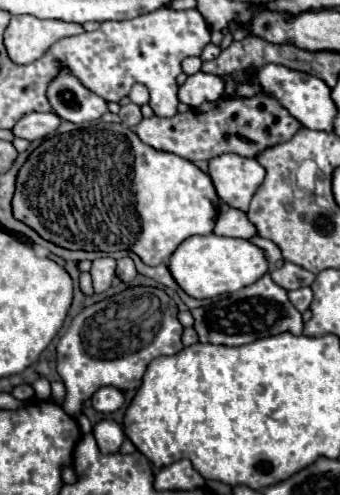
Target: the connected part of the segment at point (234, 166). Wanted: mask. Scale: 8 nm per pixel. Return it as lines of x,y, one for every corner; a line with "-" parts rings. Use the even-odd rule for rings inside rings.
223,154
209,160
209,176
223,202
247,212
253,194
265,180
265,168
257,160

